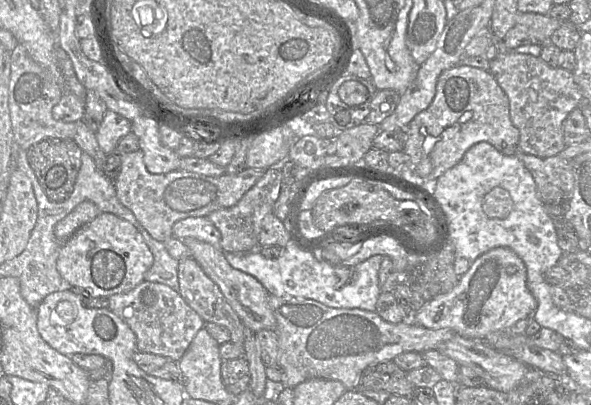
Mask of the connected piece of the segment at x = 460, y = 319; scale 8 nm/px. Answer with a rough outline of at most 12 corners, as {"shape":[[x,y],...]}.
{"shape":[[493,248],[414,324],[478,340],[537,307],[526,266]]}

